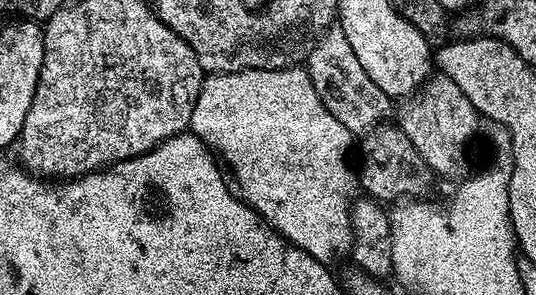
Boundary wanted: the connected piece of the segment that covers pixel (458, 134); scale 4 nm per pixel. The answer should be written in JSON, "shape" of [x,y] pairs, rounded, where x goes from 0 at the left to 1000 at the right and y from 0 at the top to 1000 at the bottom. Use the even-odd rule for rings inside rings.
{"shape":[[[819,241],[808,244],[782,312],[744,346],[743,397],[744,383],[746,441],[757,458],[757,471],[765,471],[765,485],[772,485],[780,525],[787,525],[815,603],[858,607],[875,583],[873,488],[879,485],[888,434],[899,420],[899,400],[888,380],[884,349],[877,349],[877,336],[862,322],[847,268]]]}

